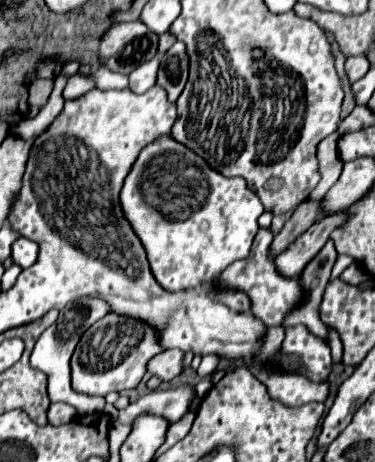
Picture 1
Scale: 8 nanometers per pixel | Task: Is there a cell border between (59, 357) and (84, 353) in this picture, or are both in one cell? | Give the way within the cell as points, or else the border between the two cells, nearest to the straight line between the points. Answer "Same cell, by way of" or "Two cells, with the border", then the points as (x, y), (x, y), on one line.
Two cells, with the border (88, 329), (81, 336), (81, 340), (79, 340), (70, 361), (71, 384), (73, 390), (81, 394), (92, 395), (92, 397), (105, 397)

